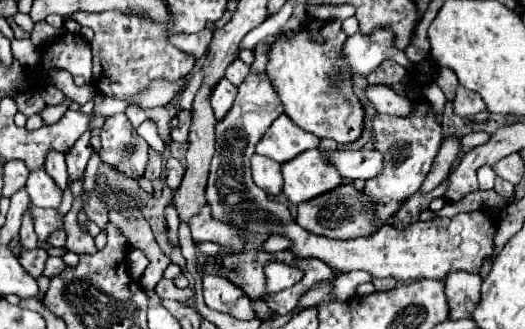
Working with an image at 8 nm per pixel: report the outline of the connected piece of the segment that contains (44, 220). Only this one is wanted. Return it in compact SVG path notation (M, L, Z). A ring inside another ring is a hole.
M31 208L33 226L39 236L39 242L45 244L49 234L63 228L63 218L57 214L57 210L43 210L43 208Z

